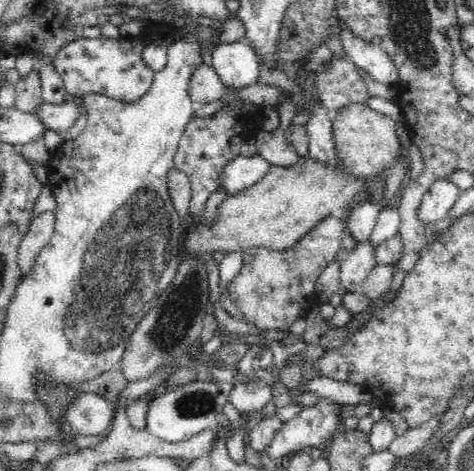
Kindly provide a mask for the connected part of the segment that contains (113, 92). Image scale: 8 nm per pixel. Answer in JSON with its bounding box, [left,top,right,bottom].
[53,23,177,103]

